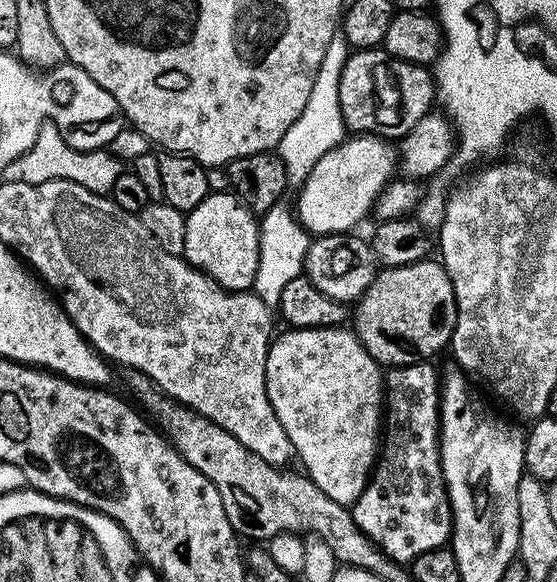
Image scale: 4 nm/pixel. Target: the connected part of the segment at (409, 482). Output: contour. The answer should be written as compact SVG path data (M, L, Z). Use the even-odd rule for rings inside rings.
M435 363L422 364L397 364L389 367L382 376L382 388L386 393L386 411L382 416L382 443L378 448L378 459L368 477L368 485L362 490L355 504L351 505L354 522L358 522L358 530L366 534L366 538L374 541L391 560L397 560L399 564L407 565L418 554L426 554L426 550L445 547L452 535L452 507L448 501L448 486L444 482L444 471L440 468L440 385L438 372L436 376Z

